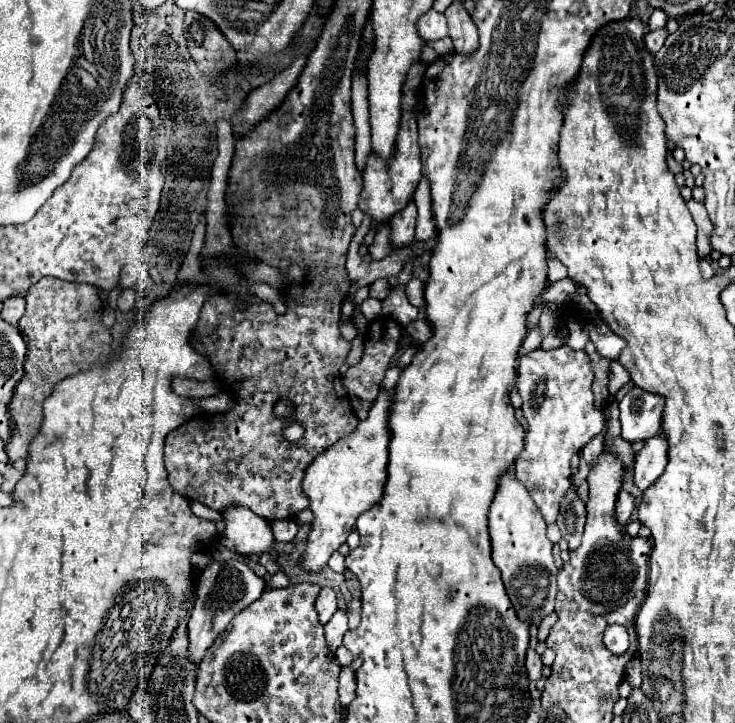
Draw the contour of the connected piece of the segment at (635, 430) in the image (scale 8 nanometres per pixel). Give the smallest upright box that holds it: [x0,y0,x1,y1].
[620,387,662,443]

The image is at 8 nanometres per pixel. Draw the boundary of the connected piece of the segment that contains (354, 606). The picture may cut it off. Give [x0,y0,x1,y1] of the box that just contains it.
[348,599,360,629]

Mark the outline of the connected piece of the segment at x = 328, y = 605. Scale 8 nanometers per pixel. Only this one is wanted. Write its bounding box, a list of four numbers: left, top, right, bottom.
[316,587,338,623]

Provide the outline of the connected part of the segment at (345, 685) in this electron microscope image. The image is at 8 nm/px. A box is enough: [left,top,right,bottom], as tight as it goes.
[338,667,356,707]

